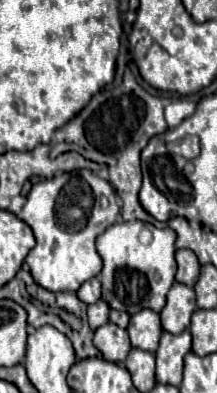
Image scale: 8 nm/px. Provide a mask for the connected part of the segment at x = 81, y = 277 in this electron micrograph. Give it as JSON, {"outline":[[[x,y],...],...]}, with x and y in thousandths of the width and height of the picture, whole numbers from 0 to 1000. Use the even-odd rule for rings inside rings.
{"outline":[[[406,430],[166,466],[92,537],[92,557],[138,573],[166,603],[166,628],[120,654],[157,715],[221,740],[359,740],[387,715],[442,705],[470,690],[470,659],[433,613],[535,562],[544,542],[516,466],[424,445]],[[461,501],[498,501],[498,527],[461,522]]]}

